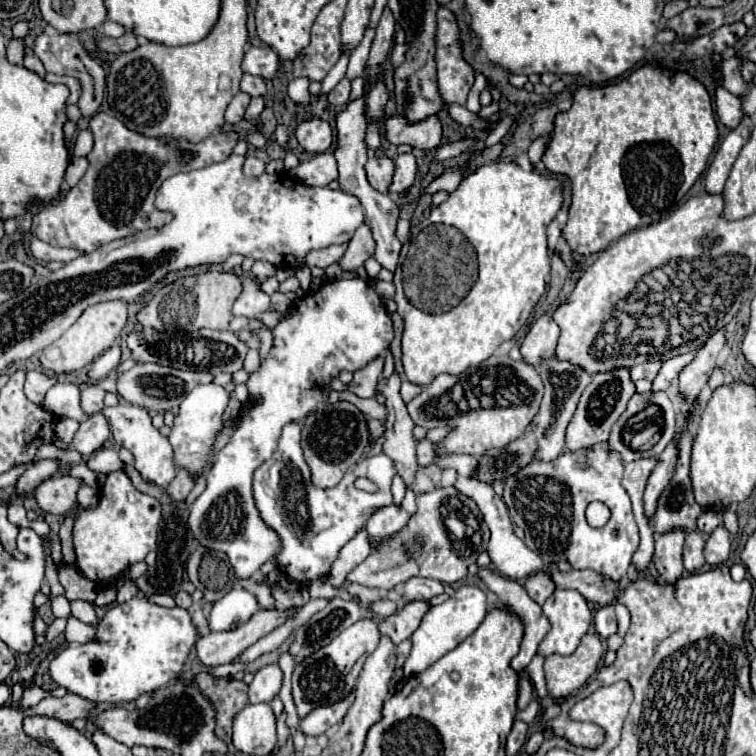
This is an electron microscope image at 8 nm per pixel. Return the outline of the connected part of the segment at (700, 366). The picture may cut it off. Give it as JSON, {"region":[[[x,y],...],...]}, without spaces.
{"region":[[[717,331],[705,341],[703,347],[699,347],[693,361],[685,365],[683,371],[679,373],[679,399],[693,401],[701,393],[701,389],[707,385],[711,377],[711,371],[715,369],[715,361],[723,345],[725,345],[725,333]]]}

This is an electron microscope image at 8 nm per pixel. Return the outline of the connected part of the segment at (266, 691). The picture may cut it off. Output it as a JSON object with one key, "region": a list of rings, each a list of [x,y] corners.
{"region":[[[277,663],[261,667],[249,685],[249,703],[269,703],[281,689],[283,673]]]}

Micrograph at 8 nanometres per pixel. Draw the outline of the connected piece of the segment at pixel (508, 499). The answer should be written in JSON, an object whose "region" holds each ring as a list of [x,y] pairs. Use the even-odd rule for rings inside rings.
{"region":[[[593,445],[593,449],[579,449],[579,451],[565,451],[557,461],[531,461],[525,465],[525,469],[519,469],[513,477],[505,479],[503,487],[503,501],[509,509],[511,521],[519,525],[525,531],[525,545],[533,549],[543,563],[551,565],[557,561],[569,561],[573,569],[595,569],[601,575],[611,577],[613,581],[619,581],[633,559],[633,553],[637,551],[639,545],[639,533],[637,533],[637,523],[633,517],[631,501],[625,489],[621,487],[621,477],[623,477],[623,461],[619,453],[613,453],[609,445]],[[591,501],[603,501],[611,509],[611,519],[605,527],[593,529],[585,521],[585,507]]]}

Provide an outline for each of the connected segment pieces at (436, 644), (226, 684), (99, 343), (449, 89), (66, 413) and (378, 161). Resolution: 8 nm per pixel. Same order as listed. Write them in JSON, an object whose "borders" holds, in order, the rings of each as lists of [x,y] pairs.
{"borders":[[[[463,585],[463,599],[449,597],[445,603],[433,605],[421,619],[421,625],[411,635],[413,647],[403,665],[405,675],[409,677],[409,675],[415,675],[415,673],[427,669],[441,655],[455,649],[459,645],[459,641],[463,641],[467,635],[471,635],[481,625],[481,621],[485,619],[485,613],[487,613],[487,597],[481,589],[477,589],[473,585]]],[[[199,673],[195,681],[217,709],[215,733],[225,743],[231,743],[233,717],[247,705],[247,685],[231,677],[219,679],[219,677],[213,677],[211,673]]],[[[103,301],[97,305],[91,305],[57,341],[53,341],[53,345],[47,345],[41,351],[39,361],[43,363],[43,367],[51,369],[53,373],[77,371],[87,363],[91,363],[105,349],[109,349],[119,337],[125,323],[127,323],[127,305],[123,301]]],[[[439,7],[437,11],[435,61],[437,61],[437,85],[443,101],[465,105],[475,73],[473,67],[463,59],[461,33],[455,15],[447,7]]],[[[57,383],[51,387],[45,395],[43,407],[57,417],[69,417],[77,421],[85,421],[89,415],[85,415],[79,407],[79,389],[71,383]]],[[[375,155],[375,157],[367,159],[367,163],[365,163],[369,183],[381,193],[387,193],[387,187],[393,177],[393,169],[395,169],[393,159],[387,155]]]]}

